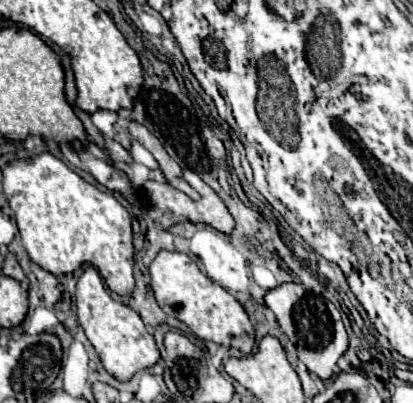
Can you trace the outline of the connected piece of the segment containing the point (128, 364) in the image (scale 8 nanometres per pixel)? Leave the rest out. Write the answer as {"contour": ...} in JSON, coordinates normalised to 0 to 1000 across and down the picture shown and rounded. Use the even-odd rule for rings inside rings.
{"contour":[[[211,663],[206,677],[186,697],[186,792],[201,811],[211,841],[230,861],[249,911],[269,926],[283,945],[308,950],[327,926],[370,911],[385,896],[385,866],[375,856],[370,826],[346,806],[341,787],[308,757],[274,747],[264,722],[249,707],[230,663]]]}

